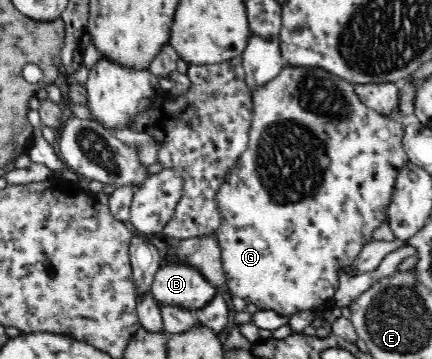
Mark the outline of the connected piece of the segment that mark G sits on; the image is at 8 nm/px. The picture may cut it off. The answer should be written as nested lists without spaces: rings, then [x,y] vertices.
[[[286,64],[275,79],[253,91],[253,117],[248,133],[247,150],[239,157],[233,169],[221,183],[215,200],[221,214],[220,226],[215,231],[217,245],[221,246],[221,263],[225,270],[226,289],[235,298],[254,303],[259,310],[273,310],[281,315],[293,315],[303,310],[319,310],[333,303],[339,289],[338,275],[346,273],[356,262],[359,252],[372,238],[371,234],[386,219],[385,212],[401,168],[409,162],[403,150],[404,126],[388,116],[367,107],[355,94],[355,85],[321,67],[292,67]]]

